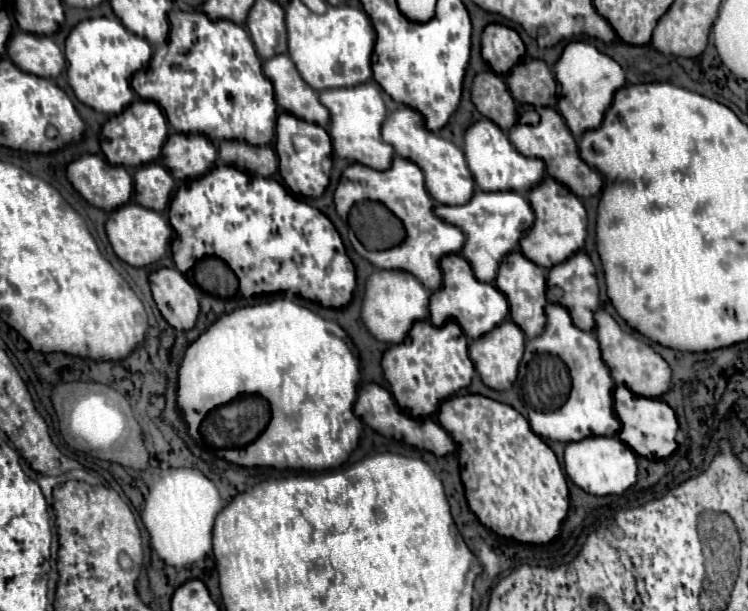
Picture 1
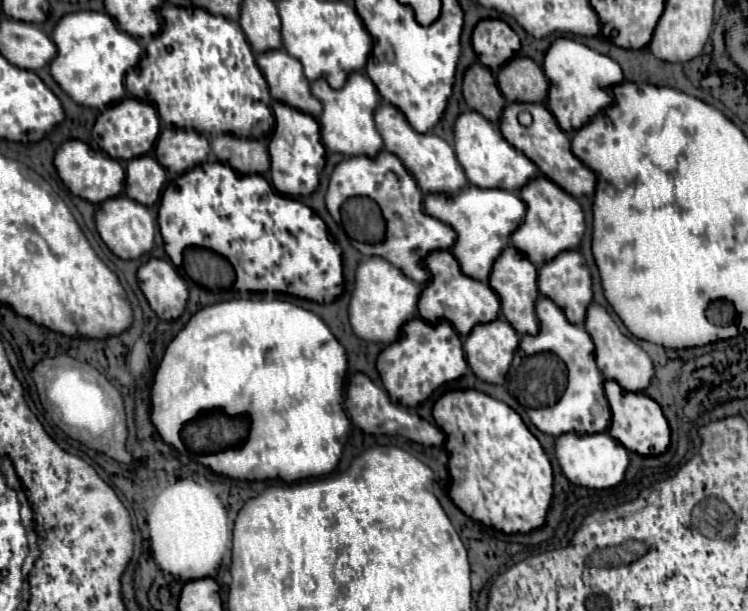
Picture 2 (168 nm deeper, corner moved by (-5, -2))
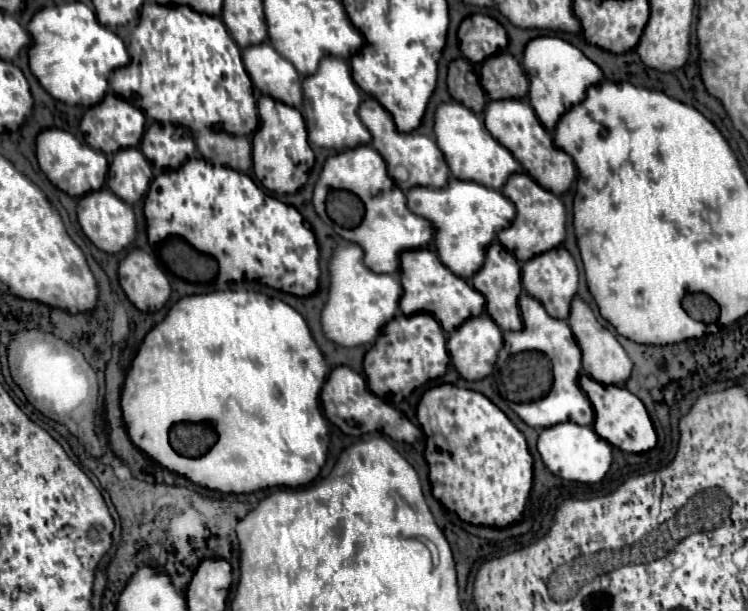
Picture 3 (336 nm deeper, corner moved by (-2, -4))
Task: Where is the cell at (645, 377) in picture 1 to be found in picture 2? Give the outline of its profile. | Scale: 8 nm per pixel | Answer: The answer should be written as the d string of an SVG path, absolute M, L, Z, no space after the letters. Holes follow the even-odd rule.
M590 304L590 308L586 308L586 320L584 320L584 328L590 334L590 338L594 340L596 348L596 364L598 370L602 372L602 376L606 380L616 380L624 390L630 392L642 392L648 388L652 376L654 376L654 366L652 360L648 358L648 354L630 338L626 338L616 322L612 320L612 316L598 304Z

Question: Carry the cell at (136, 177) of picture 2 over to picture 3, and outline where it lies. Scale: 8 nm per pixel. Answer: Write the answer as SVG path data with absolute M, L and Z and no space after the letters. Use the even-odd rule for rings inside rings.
M127 148L113 154L109 164L107 184L115 196L123 198L127 204L135 204L147 196L149 182L153 180L153 170L139 148Z

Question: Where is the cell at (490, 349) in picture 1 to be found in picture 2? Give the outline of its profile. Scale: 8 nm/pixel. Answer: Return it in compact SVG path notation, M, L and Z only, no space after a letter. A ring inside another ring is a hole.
M502 316L486 324L476 324L464 340L466 362L480 380L502 384L518 340L516 330Z

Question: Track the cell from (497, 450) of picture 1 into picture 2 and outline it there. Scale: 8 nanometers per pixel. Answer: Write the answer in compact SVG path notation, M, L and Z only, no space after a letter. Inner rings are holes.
M478 390L442 394L432 416L446 436L452 502L468 518L506 534L540 528L552 500L552 466L522 418L504 402Z

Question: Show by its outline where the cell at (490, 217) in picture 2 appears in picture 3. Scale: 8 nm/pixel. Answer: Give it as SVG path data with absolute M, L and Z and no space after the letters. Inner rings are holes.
M451 178L451 182L441 190L409 190L407 204L415 214L427 218L435 226L435 248L443 266L465 280L471 280L481 270L487 246L491 246L499 230L507 228L515 220L515 206L503 192L487 190L477 182L457 178Z

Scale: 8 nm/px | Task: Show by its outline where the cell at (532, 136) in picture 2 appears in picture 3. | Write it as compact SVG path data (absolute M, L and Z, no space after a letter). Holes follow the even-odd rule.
M527 100L489 102L483 112L483 118L491 136L499 140L503 146L507 146L511 154L515 154L515 158L521 162L525 172L531 174L531 178L535 178L535 182L539 182L543 188L551 190L553 194L565 194L573 186L577 178L573 158L555 146L553 138L547 134L547 130L539 122L535 110Z

